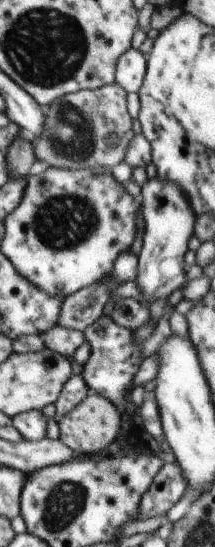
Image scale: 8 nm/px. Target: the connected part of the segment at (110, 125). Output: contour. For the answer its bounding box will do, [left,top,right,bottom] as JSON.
[33,83,133,170]

